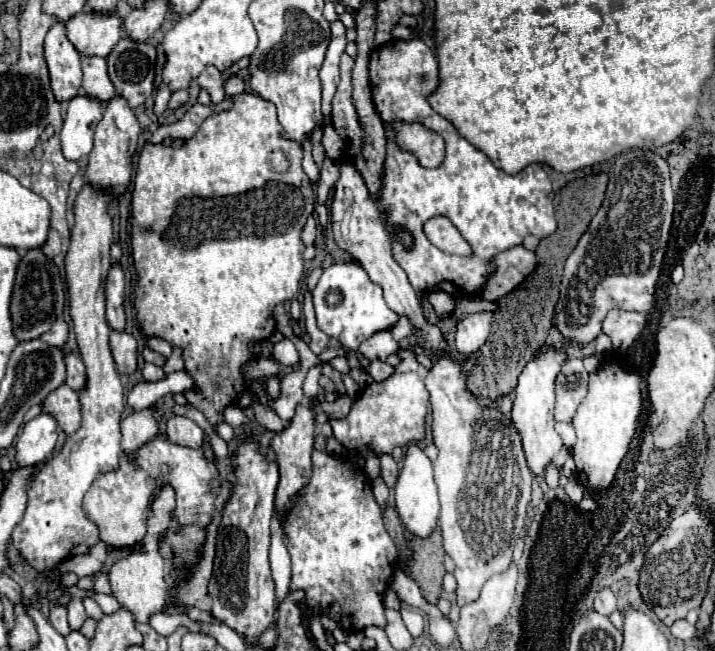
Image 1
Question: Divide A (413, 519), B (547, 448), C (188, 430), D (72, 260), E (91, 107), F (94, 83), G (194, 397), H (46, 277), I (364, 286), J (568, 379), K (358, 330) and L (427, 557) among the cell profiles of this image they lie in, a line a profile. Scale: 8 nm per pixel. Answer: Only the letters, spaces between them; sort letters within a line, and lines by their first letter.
A
B
C
D
E
F
G
H
I K
J
L

